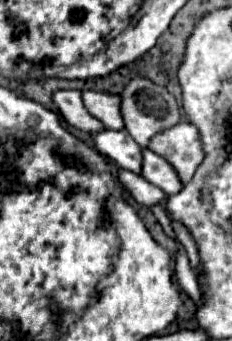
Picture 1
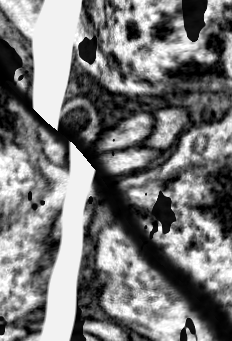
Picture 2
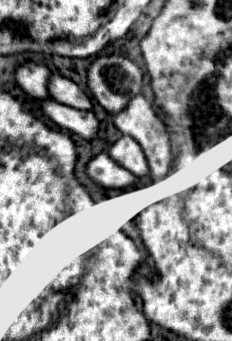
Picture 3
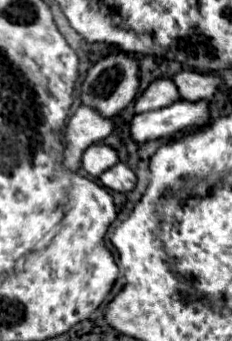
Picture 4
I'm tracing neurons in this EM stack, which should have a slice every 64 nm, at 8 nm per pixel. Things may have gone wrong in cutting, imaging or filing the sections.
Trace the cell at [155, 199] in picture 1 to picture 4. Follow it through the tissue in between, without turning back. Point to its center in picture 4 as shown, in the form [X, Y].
[120, 180]

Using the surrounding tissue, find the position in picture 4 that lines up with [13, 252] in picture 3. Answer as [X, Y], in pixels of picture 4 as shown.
[203, 265]

